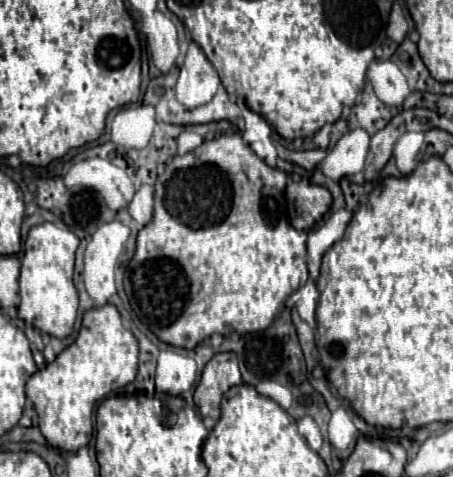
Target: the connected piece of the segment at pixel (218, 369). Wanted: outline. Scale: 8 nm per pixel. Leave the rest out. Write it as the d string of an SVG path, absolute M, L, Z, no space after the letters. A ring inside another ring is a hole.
M221 352L215 354L195 388L195 406L199 408L201 416L211 416L213 420L219 420L219 404L223 394L231 386L241 384L241 372L237 366L237 356L233 352Z

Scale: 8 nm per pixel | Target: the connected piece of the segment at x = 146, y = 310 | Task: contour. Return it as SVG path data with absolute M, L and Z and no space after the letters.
M223 134L217 140L205 140L197 150L193 150L185 156L175 156L167 164L165 172L157 178L157 184L155 184L155 216L145 228L139 230L135 256L131 258L131 262L127 264L127 270L125 270L125 292L127 292L129 304L131 304L133 312L139 316L139 320L161 342L191 350L197 344L201 344L205 338L211 338L213 334L221 334L221 336L229 336L233 332L251 334L251 332L269 328L271 322L275 320L275 316L281 312L285 300L291 296L291 292L295 292L297 288L306 283L309 278L305 259L307 256L307 250L305 250L307 232L295 230L289 224L287 204L285 204L285 180L287 180L285 172L281 172L277 168L269 168L247 144L243 144L241 134Z

